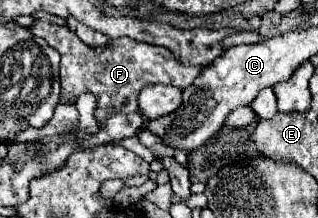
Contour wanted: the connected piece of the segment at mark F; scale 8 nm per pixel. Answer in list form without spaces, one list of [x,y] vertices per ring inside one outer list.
[[[34,21],[28,29],[36,37],[46,39],[46,43],[62,55],[62,61],[60,61],[60,85],[62,85],[60,103],[74,105],[82,93],[92,93],[98,103],[94,117],[102,125],[116,111],[120,111],[120,113],[138,111],[138,91],[142,87],[146,87],[150,83],[162,83],[162,85],[174,85],[174,87],[186,89],[202,71],[202,67],[178,63],[174,59],[174,55],[164,47],[140,43],[130,37],[110,39],[106,43],[106,47],[92,49],[86,43],[82,43],[68,27],[60,27],[56,23]]]

